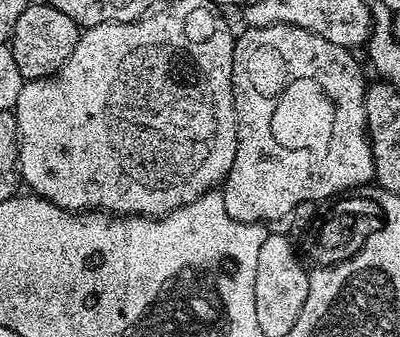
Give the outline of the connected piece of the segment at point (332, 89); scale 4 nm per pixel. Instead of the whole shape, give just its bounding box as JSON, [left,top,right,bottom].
[223,26,373,222]

